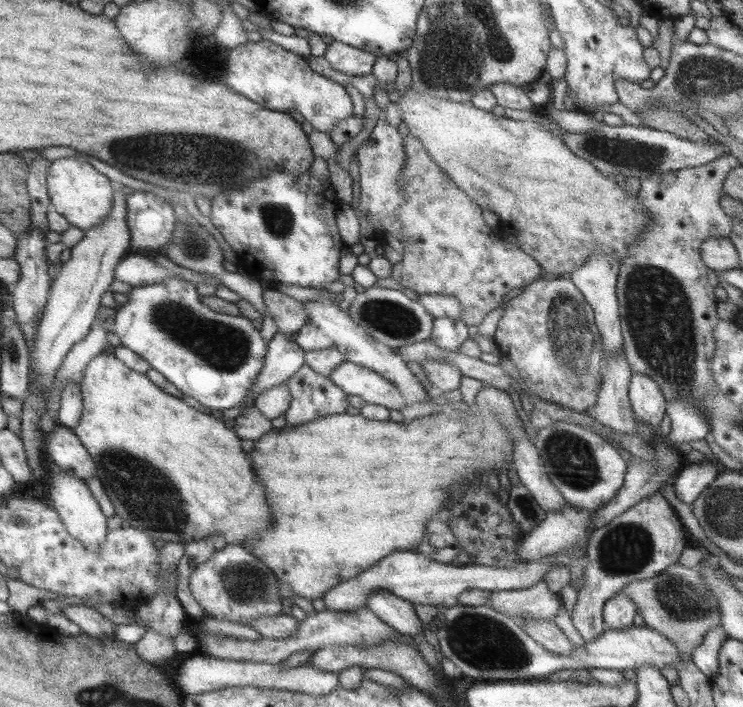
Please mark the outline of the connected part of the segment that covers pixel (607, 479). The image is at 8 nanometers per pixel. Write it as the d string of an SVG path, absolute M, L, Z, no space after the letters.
M553 421L550 426L533 431L532 435L533 443L537 447L538 456L542 460L545 473L567 505L593 511L611 500L623 485L624 475L626 474L625 460L621 458L613 445L603 440L593 431L586 430L575 424Z

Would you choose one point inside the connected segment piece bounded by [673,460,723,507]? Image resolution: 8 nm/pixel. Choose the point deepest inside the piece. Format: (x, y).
(693, 479)

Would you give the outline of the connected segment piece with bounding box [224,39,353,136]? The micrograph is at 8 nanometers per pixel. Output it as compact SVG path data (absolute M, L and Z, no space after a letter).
M267 40L247 41L229 50L227 72L224 76L225 86L233 92L268 110L289 112L290 108L296 109L313 130L327 136L337 122L353 115L351 98L345 87L311 70L305 57Z

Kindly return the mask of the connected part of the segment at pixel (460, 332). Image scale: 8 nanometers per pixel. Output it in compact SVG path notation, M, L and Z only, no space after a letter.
M433 318L429 340L437 344L443 352L459 352L463 340L467 340L467 325L459 319Z

